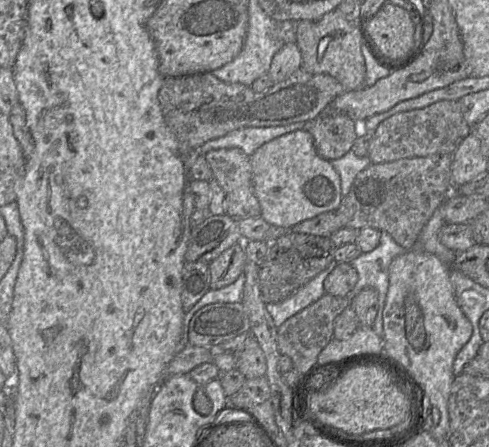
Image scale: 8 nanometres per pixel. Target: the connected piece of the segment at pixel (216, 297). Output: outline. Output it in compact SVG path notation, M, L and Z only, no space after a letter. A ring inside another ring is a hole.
M242 274L235 282L224 288L218 290L210 289L187 313L185 313L183 320L184 348L189 345L188 331L190 321L192 320L194 314L209 304L242 302L244 283L245 276Z

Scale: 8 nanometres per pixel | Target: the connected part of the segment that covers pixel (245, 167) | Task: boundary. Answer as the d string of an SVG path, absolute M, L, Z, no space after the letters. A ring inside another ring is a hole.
M222 148L204 155L213 177L225 194L225 214L240 220L261 215L260 204L252 190L250 156L239 148Z

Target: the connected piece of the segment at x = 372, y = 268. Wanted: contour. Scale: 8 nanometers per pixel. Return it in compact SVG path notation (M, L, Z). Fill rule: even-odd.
M381 231L379 245L371 252L362 252L358 258L350 263L358 273L358 281L345 297L350 305L354 297L363 289L372 287L377 291L377 314L372 328L383 339L383 311L389 287L389 266L396 257L405 254L409 250L397 244L386 231Z

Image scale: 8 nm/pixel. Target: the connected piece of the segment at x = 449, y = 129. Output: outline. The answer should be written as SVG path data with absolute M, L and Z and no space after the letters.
M441 100L425 108L396 113L383 120L375 129L368 157L372 164L391 162L403 158L452 155L471 132L459 102Z

